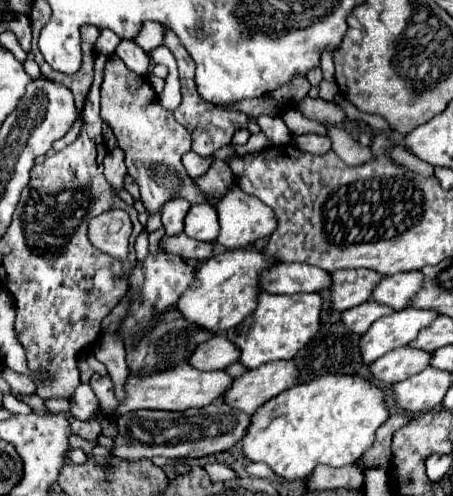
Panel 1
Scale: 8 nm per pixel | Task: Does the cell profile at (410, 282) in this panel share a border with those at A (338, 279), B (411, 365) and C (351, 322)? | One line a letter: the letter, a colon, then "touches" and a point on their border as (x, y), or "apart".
A: touches (374, 287)
B: apart
C: touches (382, 304)

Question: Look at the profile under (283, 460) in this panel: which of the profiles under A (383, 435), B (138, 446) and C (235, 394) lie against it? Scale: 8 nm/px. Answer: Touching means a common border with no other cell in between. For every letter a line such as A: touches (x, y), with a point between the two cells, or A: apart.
A: touches (373, 440)
B: touches (246, 428)
C: touches (273, 397)

